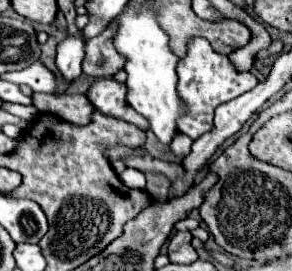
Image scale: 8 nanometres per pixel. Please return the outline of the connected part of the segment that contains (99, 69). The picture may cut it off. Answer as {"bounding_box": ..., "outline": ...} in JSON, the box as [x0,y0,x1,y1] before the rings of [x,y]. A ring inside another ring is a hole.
{"bounding_box":[83,30,125,78],"outline":[[[103,30],[99,36],[91,38],[85,46],[83,72],[93,78],[113,78],[125,64],[113,46],[113,32]]]}

